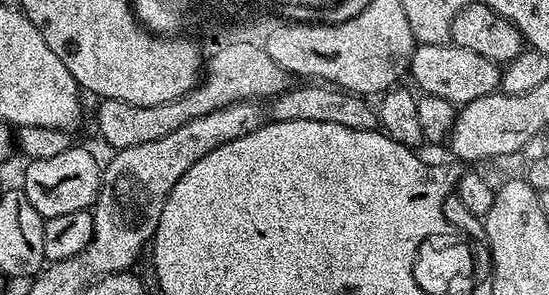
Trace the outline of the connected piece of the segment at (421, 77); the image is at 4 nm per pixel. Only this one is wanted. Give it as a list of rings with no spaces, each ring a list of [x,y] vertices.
[[[417,44],[413,49],[413,57],[409,63],[408,79],[413,79],[421,87],[420,91],[426,96],[447,98],[455,106],[475,102],[475,98],[483,98],[498,91],[501,87],[502,65],[495,63],[491,58],[483,58],[483,54],[474,54],[472,50],[463,50],[463,46],[448,44]]]

